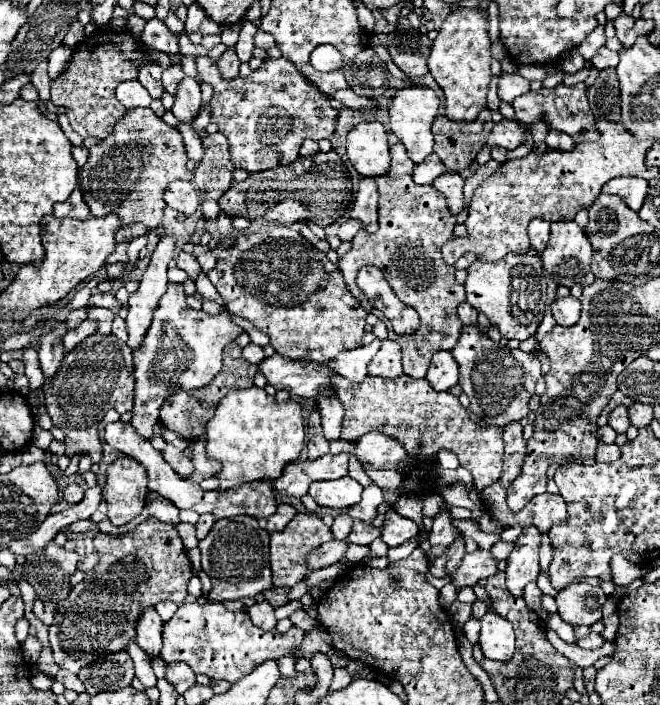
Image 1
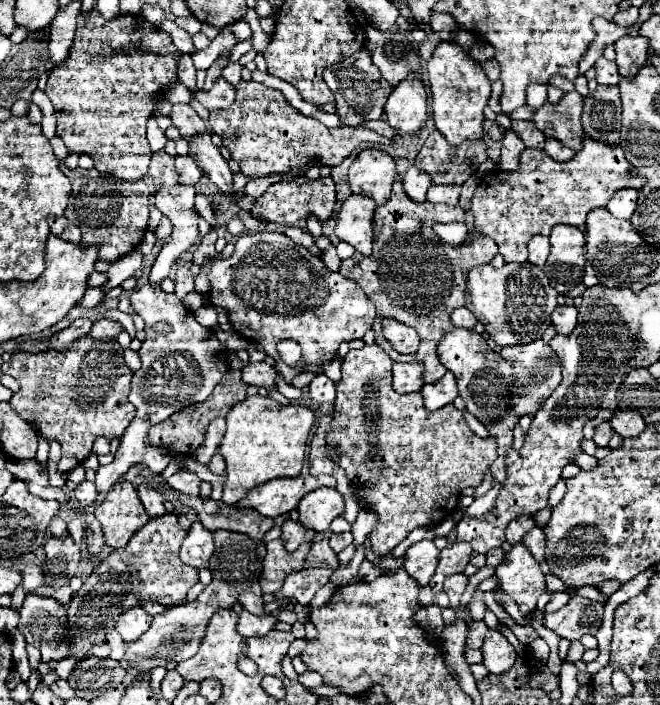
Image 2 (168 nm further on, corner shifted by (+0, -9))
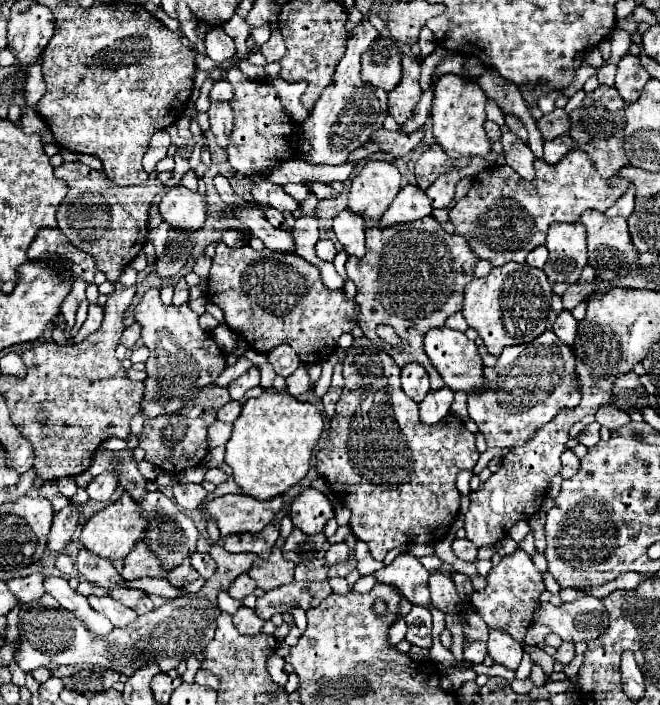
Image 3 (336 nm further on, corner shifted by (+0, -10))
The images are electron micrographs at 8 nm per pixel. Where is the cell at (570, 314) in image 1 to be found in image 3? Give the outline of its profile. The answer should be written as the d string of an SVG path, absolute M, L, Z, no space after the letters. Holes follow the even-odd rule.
M562 310L562 312L556 316L554 324L552 324L552 332L554 332L554 334L560 338L560 342L564 342L566 346L572 346L572 344L574 344L574 340L576 340L576 328L578 328L578 324L576 324L574 316L572 316L568 310Z

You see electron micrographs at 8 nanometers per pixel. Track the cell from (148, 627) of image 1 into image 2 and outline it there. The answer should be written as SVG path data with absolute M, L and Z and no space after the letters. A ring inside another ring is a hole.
M134 607L120 615L116 623L116 631L122 635L126 643L134 643L152 623L152 615L148 615L142 607Z

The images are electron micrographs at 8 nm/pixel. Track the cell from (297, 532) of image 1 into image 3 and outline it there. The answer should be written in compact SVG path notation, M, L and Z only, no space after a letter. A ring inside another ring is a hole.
M274 546L268 560L262 560L262 558L254 560L252 568L248 570L248 576L256 582L258 588L274 590L274 588L278 588L282 584L292 582L294 568L296 568L296 564L284 560L280 548Z

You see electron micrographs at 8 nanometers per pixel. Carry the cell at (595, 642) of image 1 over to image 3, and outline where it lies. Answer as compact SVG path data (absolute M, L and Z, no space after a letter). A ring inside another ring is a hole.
M562 642L562 646L560 646L560 648L556 650L556 654L554 654L554 662L568 664L572 658L574 658L574 644Z

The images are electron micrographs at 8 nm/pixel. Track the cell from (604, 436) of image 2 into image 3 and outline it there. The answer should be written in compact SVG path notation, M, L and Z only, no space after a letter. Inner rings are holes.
M598 422L588 424L588 426L580 432L580 436L578 436L578 442L584 444L586 448L592 448L598 440L600 440L600 424L598 424Z

